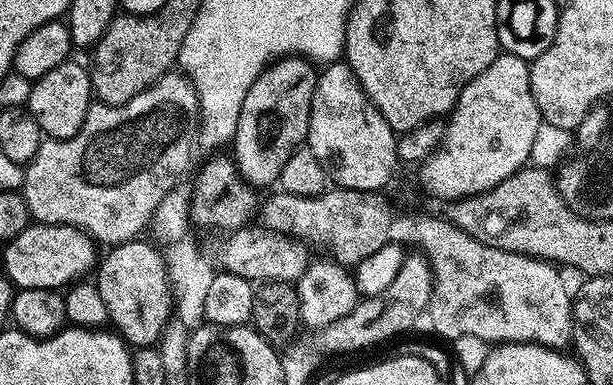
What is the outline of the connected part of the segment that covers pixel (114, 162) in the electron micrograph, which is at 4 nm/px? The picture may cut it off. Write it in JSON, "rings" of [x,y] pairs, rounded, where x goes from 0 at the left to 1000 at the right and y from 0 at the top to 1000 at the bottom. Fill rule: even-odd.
{"rings":[[[277,190],[268,195],[259,210],[253,210],[233,242],[214,252],[201,273],[183,278],[178,268],[153,262],[145,270],[145,291],[139,306],[139,322],[129,335],[129,345],[114,361],[77,361],[69,358],[64,377],[64,397],[57,397],[54,421],[39,436],[39,465],[34,475],[33,501],[44,522],[49,571],[64,579],[95,579],[111,590],[129,590],[147,621],[165,636],[189,636],[194,631],[210,631],[225,618],[237,587],[251,577],[259,532],[272,501],[297,473],[302,442],[308,434],[308,421],[315,413],[315,371],[318,382],[318,353],[325,340],[325,291],[321,283],[321,236],[308,218],[308,208],[295,190]]]}

